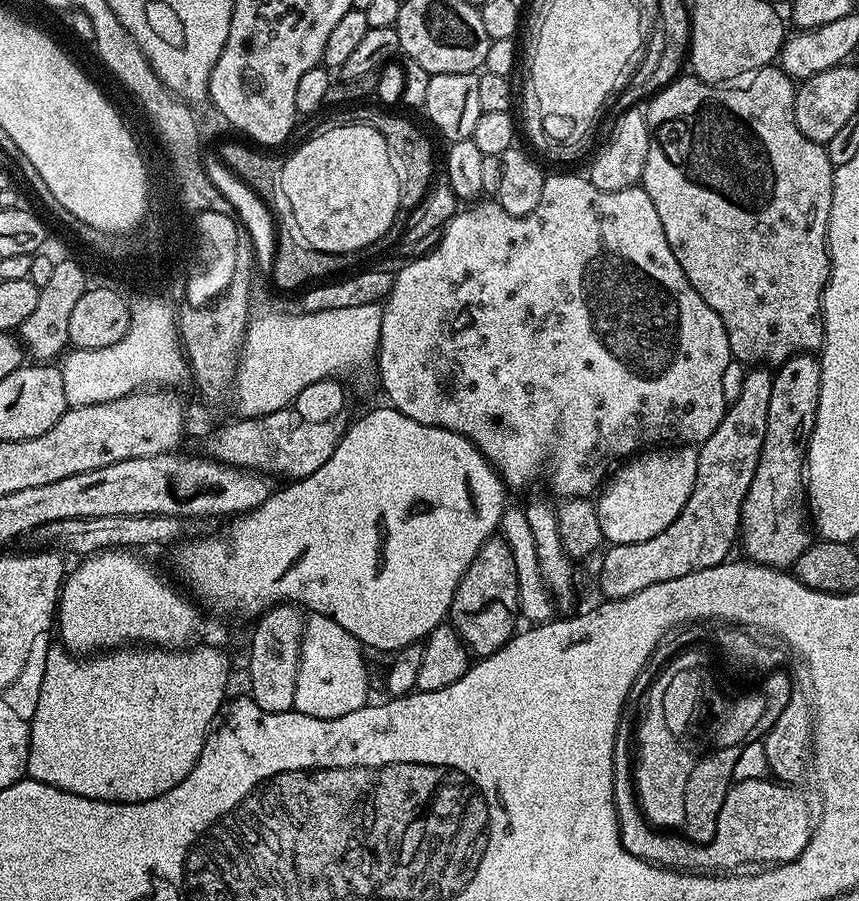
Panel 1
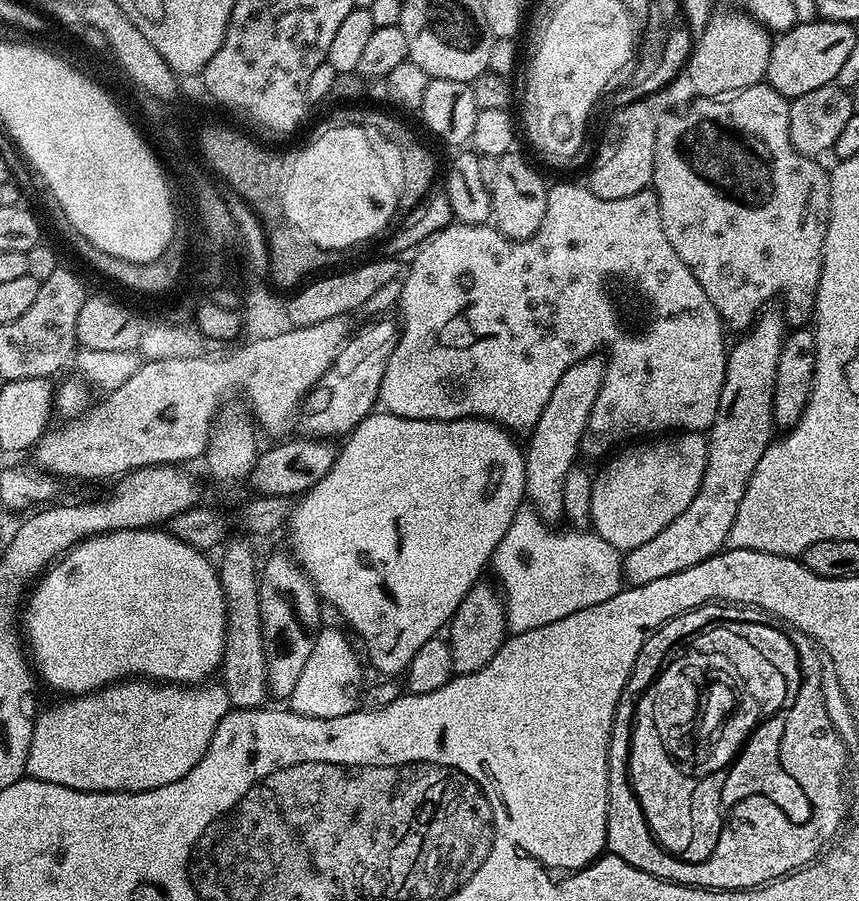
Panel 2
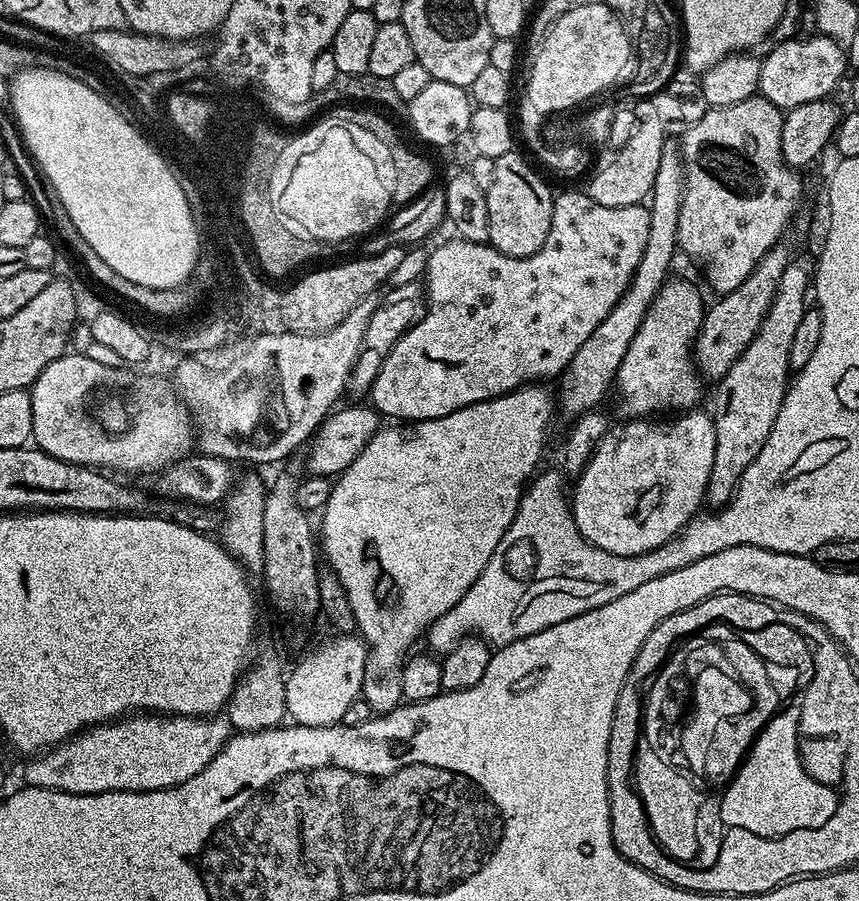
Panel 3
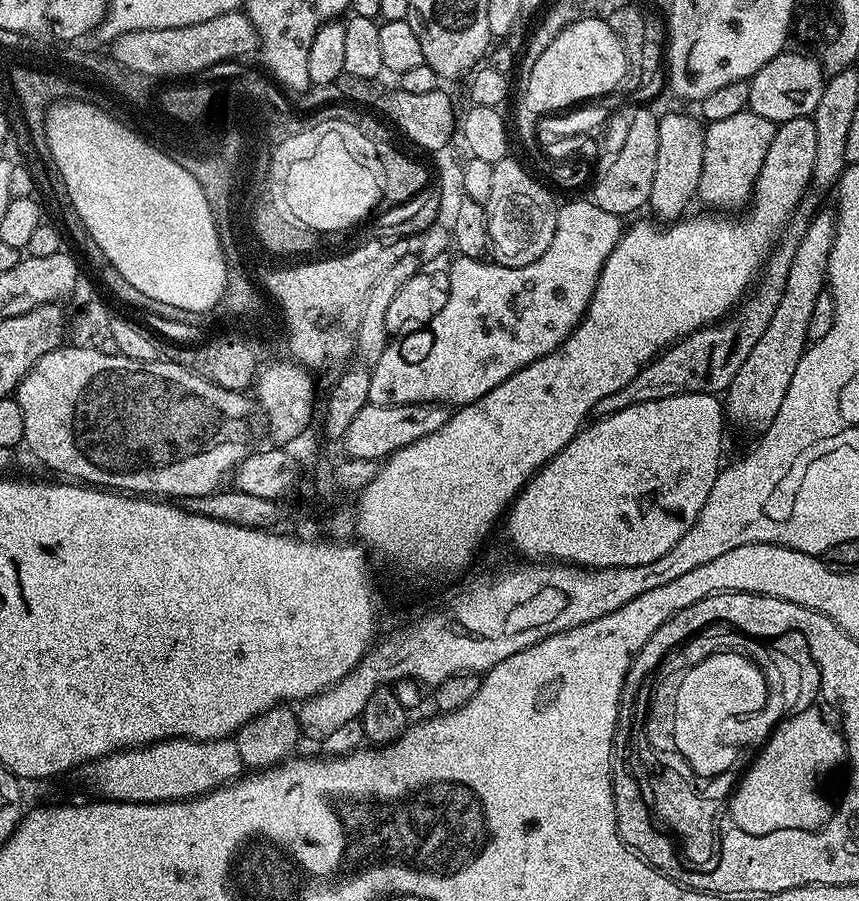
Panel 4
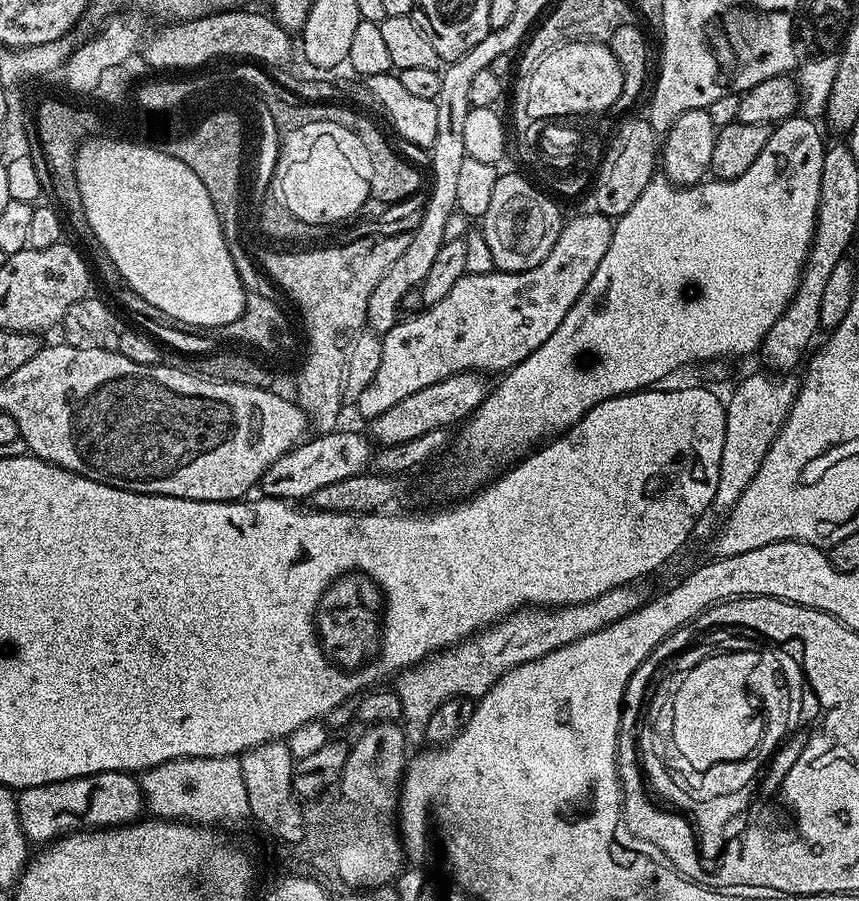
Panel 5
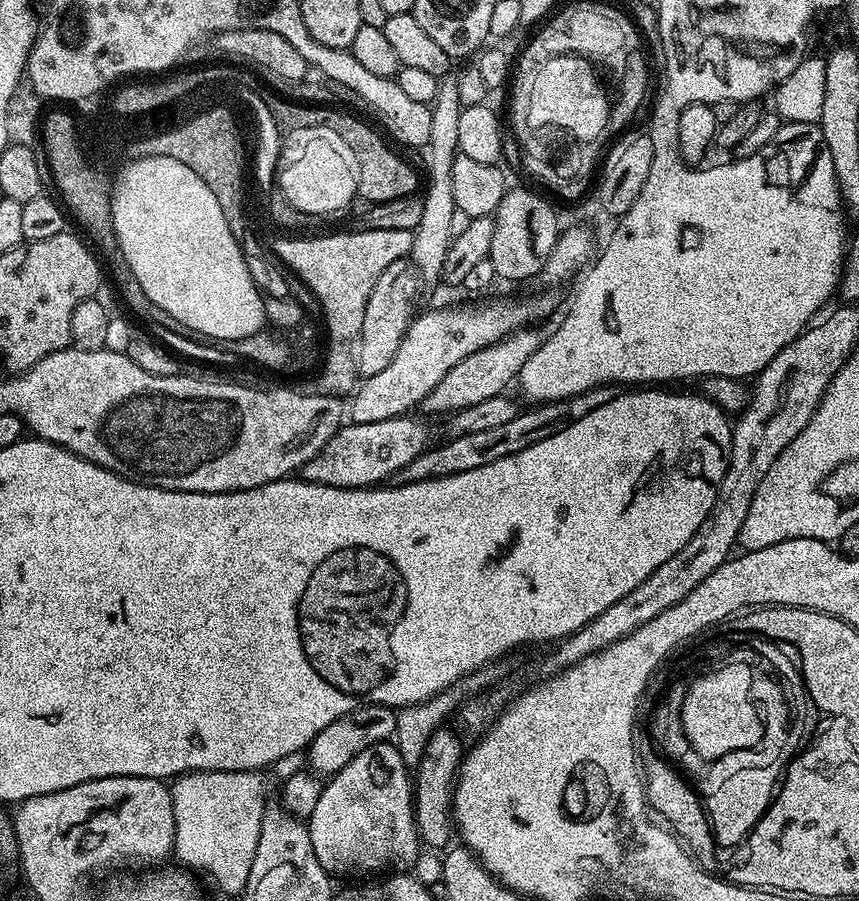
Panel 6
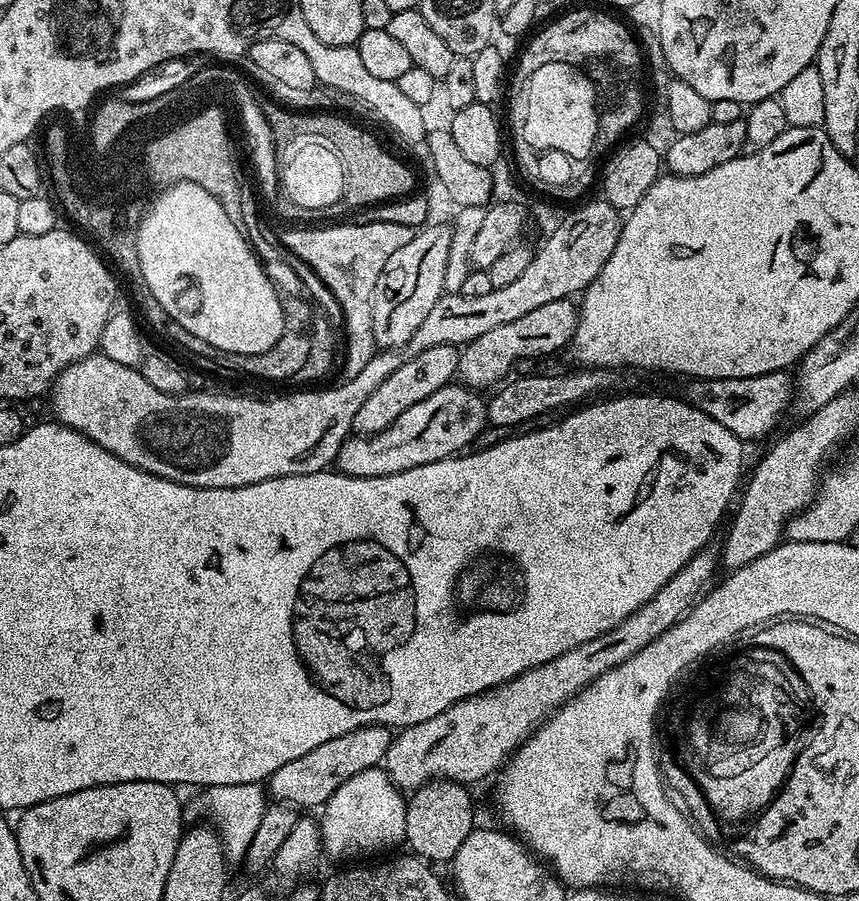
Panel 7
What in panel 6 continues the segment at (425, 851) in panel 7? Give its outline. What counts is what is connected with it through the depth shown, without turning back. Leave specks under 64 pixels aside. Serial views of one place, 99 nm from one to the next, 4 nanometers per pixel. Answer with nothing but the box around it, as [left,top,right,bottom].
[414,726,466,850]

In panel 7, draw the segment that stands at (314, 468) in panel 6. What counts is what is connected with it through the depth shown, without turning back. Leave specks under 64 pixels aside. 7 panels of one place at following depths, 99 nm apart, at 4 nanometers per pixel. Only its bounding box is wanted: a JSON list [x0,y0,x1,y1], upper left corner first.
[334,382,488,478]

